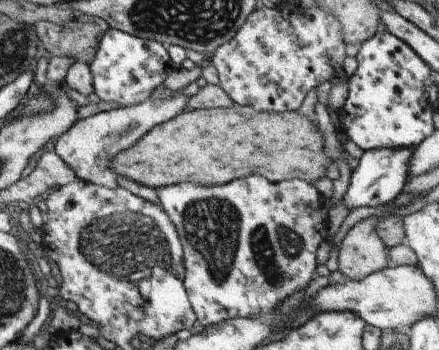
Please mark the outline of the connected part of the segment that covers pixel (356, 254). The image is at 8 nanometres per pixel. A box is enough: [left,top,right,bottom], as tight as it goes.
[338,217,388,281]

